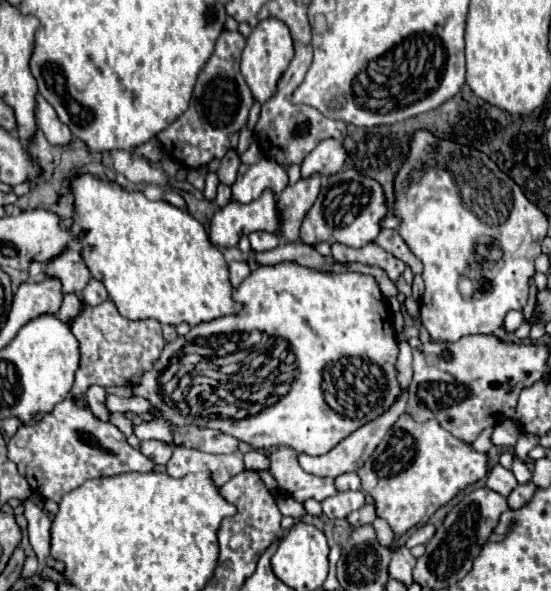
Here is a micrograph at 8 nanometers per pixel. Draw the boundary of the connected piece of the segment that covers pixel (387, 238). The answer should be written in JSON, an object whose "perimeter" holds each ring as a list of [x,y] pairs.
{"perimeter":[[[384,228],[378,238],[376,238],[378,246],[384,246],[384,250],[396,254],[396,258],[400,258],[402,262],[406,262],[414,274],[422,274],[422,262],[412,254],[410,246],[402,240],[402,236],[398,234],[398,230],[388,230]]]}

